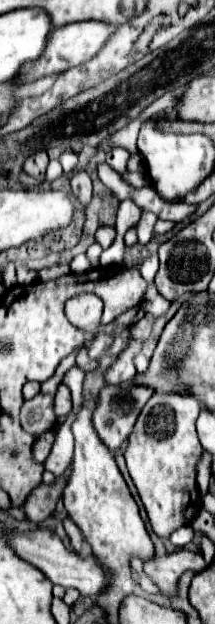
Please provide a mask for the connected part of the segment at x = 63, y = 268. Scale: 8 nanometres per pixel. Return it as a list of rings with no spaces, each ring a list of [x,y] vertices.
[[[62,263],[62,265],[54,265],[54,267],[40,269],[40,271],[38,271],[38,277],[40,277],[42,281],[48,281],[48,279],[58,279],[58,277],[62,277],[62,275],[68,275],[68,273],[70,273],[70,267],[68,267],[66,263]]]

